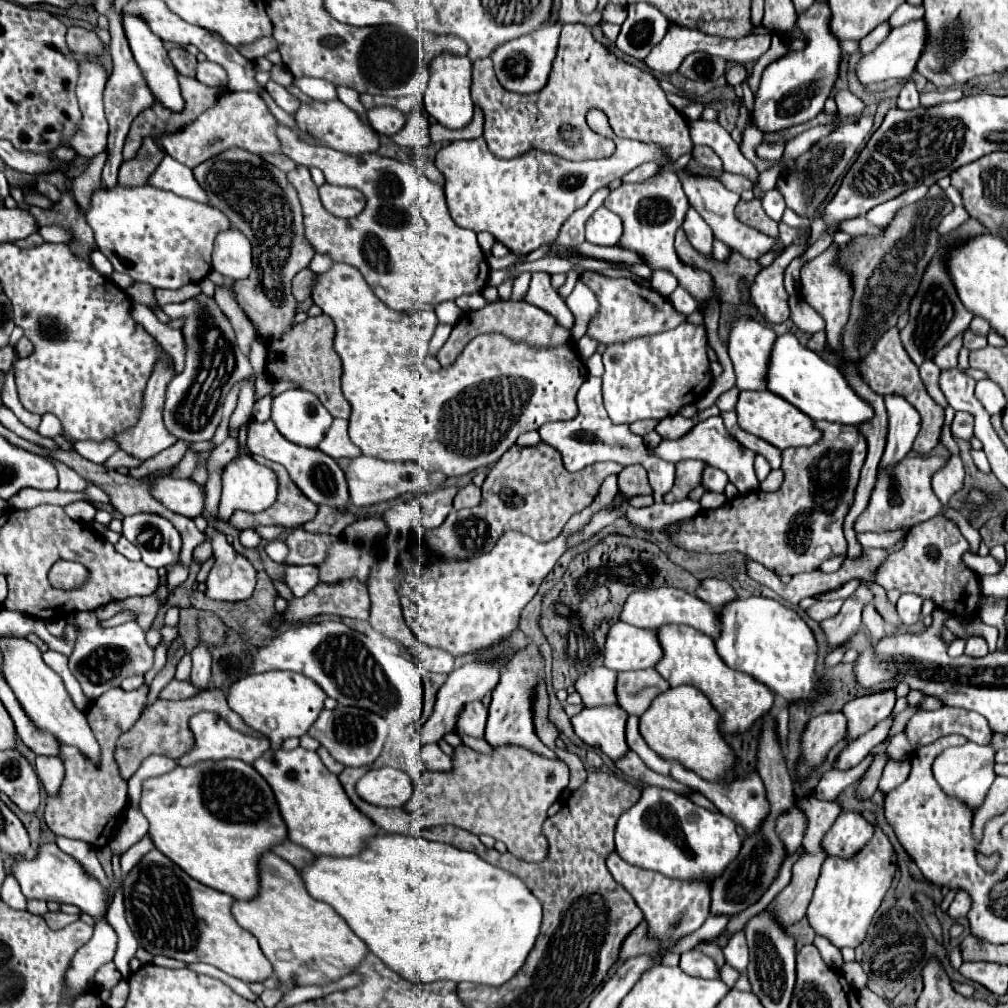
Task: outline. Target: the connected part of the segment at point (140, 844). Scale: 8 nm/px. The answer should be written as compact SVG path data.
M145 835L141 841L137 841L135 845L131 845L131 847L121 855L121 873L127 875L127 873L139 863L139 859L143 857L143 853L153 851L153 849L155 849L155 845L153 845L153 841L149 839L149 835Z

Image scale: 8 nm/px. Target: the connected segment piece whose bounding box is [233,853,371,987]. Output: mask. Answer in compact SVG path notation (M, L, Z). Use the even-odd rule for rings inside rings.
M265 853L259 869L261 869L261 891L257 899L235 901L233 917L243 929L247 929L251 935L257 937L261 951L275 969L275 977L287 987L305 987L305 985L329 985L353 973L365 959L365 955L371 951L367 951L367 945L349 929L345 919L339 917L327 903L313 899L307 893L299 871L295 871L295 867L291 867L285 859L279 859L275 853Z

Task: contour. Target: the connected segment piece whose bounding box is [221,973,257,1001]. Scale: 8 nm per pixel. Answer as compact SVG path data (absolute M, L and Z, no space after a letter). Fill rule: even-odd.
M223 973L223 977L221 977L221 981L223 983L227 983L235 993L239 993L239 995L243 995L245 999L249 999L249 1001L255 1001L255 993L249 989L249 985L247 983L243 983L243 981L239 981L239 979L235 979L235 977L231 977L231 975L227 975L227 973Z

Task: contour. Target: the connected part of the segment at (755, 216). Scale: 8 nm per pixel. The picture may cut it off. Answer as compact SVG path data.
M753 199L753 201L739 201L737 207L735 207L735 215L741 223L765 233L765 235L771 235L775 237L777 229L775 229L775 221L767 217L767 213L763 211L761 207L761 201L759 199Z

